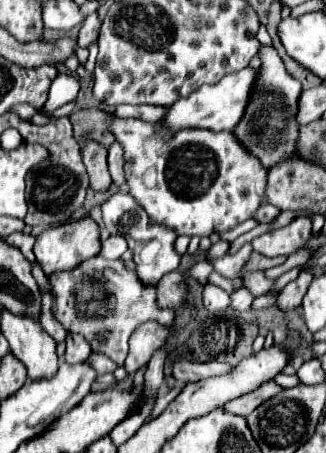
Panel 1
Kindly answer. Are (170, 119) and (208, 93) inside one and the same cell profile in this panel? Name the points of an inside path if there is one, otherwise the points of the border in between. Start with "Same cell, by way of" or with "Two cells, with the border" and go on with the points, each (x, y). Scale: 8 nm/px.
Same cell, by way of (188, 118)

